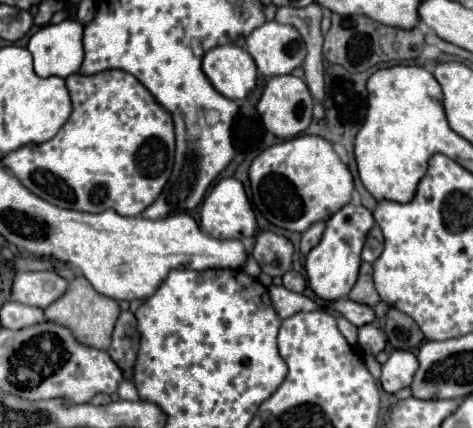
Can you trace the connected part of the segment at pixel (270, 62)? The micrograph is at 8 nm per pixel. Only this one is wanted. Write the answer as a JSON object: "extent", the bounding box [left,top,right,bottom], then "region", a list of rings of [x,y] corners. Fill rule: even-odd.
{"extent":[246,22,306,76],"region":[[[264,22],[258,26],[246,38],[246,50],[264,76],[290,74],[302,66],[306,58],[306,46],[300,32],[278,22]]]}

